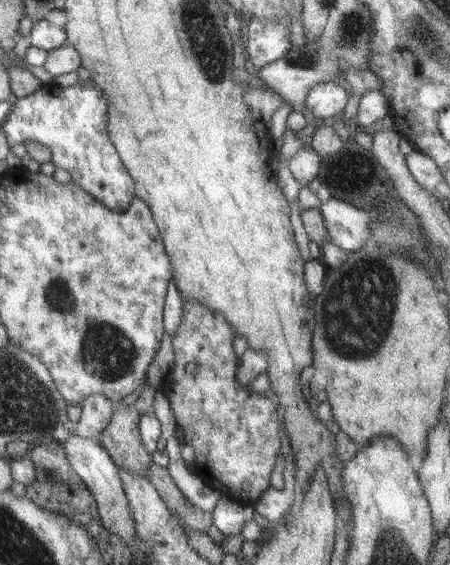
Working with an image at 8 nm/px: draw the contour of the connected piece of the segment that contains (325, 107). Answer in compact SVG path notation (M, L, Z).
M334 82L318 83L307 94L305 106L315 118L331 122L342 112L349 98L346 89L338 88Z

